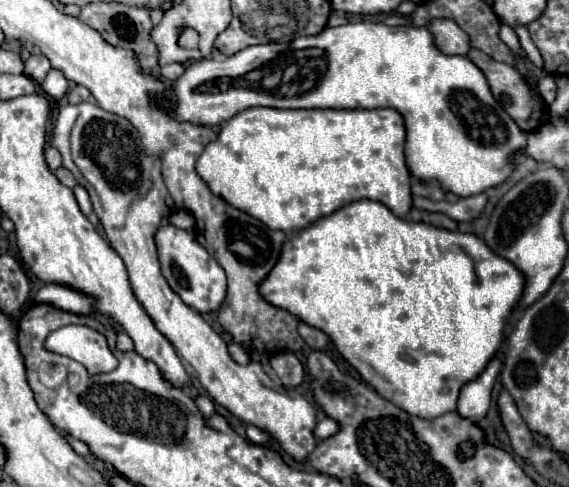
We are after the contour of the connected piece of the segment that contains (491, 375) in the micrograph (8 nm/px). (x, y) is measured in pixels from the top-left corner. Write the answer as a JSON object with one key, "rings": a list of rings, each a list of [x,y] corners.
{"rings":[[[494,357],[478,379],[474,379],[472,383],[466,383],[462,387],[460,399],[458,399],[458,413],[462,417],[480,421],[486,415],[486,411],[490,407],[490,393],[492,393],[496,375],[500,371],[500,365],[502,365],[500,357]]]}

